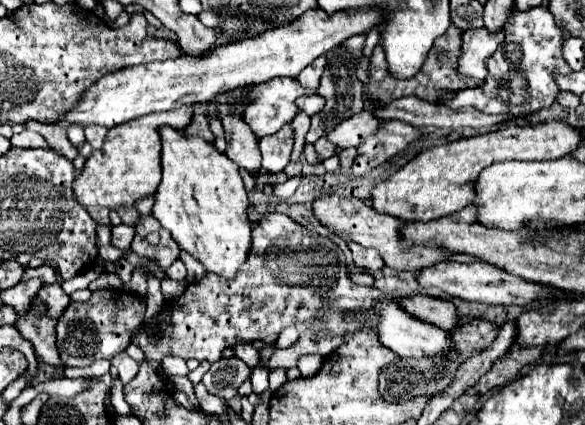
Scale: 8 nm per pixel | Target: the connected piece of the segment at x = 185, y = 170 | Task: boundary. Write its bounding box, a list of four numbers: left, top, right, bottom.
[153,126,253,278]

